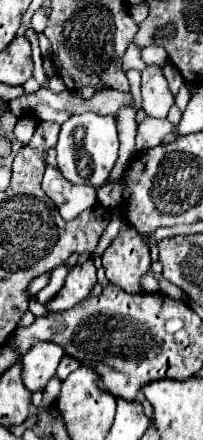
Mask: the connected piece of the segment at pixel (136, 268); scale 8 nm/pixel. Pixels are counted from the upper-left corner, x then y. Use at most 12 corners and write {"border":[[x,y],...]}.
{"border":[[123,217],[103,253],[107,279],[139,293],[151,267],[149,247]]}

